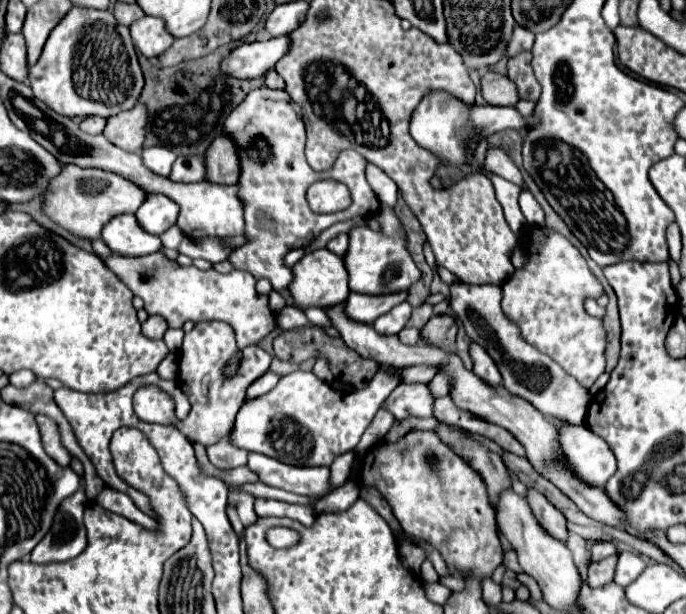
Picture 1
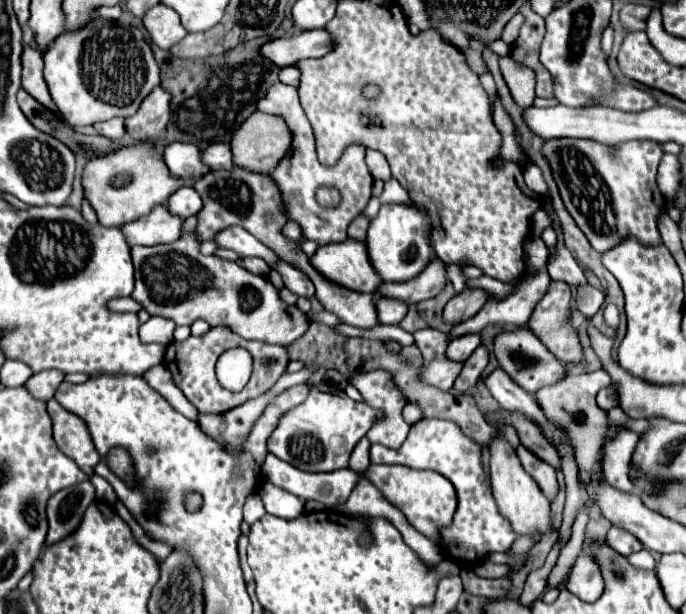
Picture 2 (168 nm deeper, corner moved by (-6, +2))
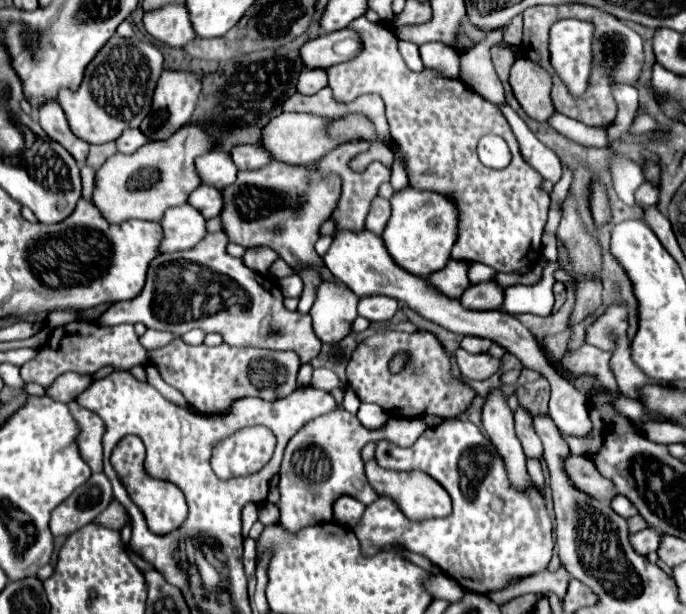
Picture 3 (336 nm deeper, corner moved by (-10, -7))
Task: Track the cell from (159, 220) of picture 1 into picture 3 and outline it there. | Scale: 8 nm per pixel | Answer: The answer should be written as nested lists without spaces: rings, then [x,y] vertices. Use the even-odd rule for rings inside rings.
[[[199,186],[197,190],[191,192],[189,204],[195,210],[203,212],[203,216],[207,216],[207,220],[209,220],[209,218],[219,216],[219,208],[223,208],[223,198],[219,196],[219,190],[207,188],[207,186]]]

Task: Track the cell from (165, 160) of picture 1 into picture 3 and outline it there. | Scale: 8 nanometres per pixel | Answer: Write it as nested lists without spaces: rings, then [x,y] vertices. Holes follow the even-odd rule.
[[[217,150],[199,156],[195,160],[195,172],[201,178],[201,184],[213,186],[217,190],[221,190],[227,184],[233,184],[237,176],[231,156],[227,152],[217,152]]]

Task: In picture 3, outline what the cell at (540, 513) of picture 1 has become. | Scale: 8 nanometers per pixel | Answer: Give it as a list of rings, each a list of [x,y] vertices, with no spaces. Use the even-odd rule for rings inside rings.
[[[519,408],[515,412],[515,432],[517,438],[523,446],[523,452],[529,460],[543,460],[543,444],[537,438],[533,424],[531,424],[531,414],[525,408]]]

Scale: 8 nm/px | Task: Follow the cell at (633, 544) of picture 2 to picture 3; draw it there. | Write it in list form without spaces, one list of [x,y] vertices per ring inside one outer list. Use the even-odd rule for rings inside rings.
[[[645,528],[637,534],[631,534],[631,546],[635,552],[639,552],[641,556],[647,556],[649,552],[655,552],[657,550],[657,544],[659,544],[659,532],[653,530],[653,528]]]

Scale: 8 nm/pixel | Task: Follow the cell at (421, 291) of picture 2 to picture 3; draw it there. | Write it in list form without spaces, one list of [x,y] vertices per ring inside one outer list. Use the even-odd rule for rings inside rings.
[[[447,262],[445,268],[441,268],[439,272],[431,274],[431,278],[427,278],[427,284],[431,284],[431,288],[447,298],[461,298],[463,290],[469,286],[469,278],[467,278],[467,262]]]

